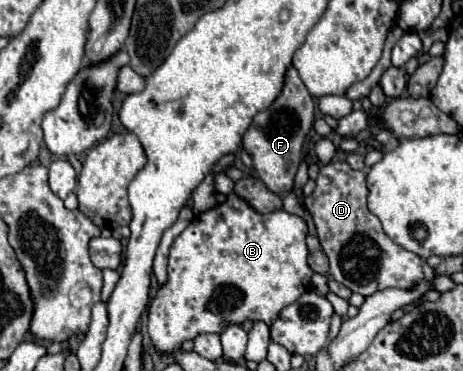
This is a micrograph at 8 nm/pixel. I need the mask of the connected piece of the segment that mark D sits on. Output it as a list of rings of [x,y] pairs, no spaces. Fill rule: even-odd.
[[[334,161],[320,167],[316,189],[304,199],[304,207],[316,223],[322,249],[330,259],[330,277],[346,285],[352,293],[360,293],[364,297],[372,295],[376,289],[408,289],[408,285],[416,285],[416,281],[424,279],[422,259],[396,245],[382,231],[380,219],[366,207],[366,197],[366,175],[362,171],[354,171],[346,161]]]

